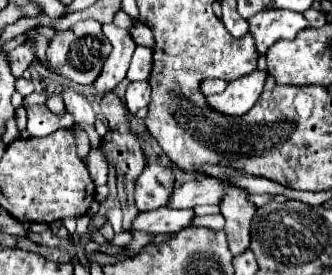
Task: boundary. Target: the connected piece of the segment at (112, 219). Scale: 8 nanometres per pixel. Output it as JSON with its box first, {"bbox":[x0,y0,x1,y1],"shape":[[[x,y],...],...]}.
{"bbox":[106,208,122,234],"shape":[[[113,208],[113,210],[109,210],[109,212],[107,212],[106,216],[108,221],[111,223],[114,232],[116,234],[122,233],[122,210],[119,210],[119,208]]]}

